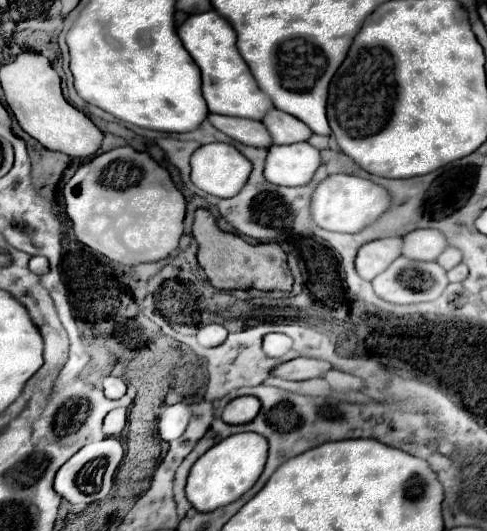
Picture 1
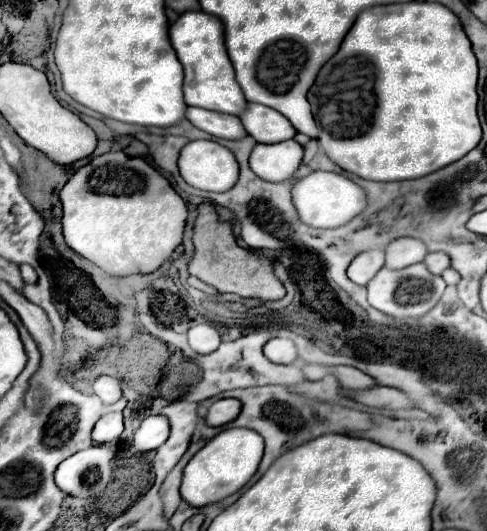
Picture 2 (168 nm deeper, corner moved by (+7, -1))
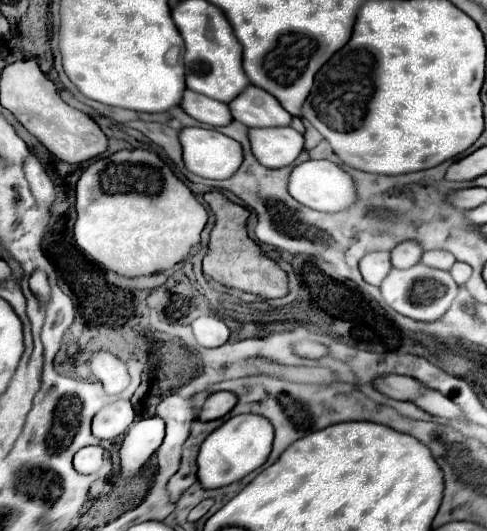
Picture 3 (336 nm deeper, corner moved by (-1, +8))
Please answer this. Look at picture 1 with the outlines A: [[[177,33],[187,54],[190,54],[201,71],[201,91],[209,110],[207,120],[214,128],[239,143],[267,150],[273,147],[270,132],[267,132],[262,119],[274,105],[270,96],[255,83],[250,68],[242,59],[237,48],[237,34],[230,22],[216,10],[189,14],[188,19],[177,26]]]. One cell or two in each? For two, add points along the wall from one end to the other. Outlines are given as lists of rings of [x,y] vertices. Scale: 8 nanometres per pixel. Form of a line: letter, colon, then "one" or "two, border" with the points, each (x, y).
A: two, border (209, 113), (214, 112), (261, 121)

